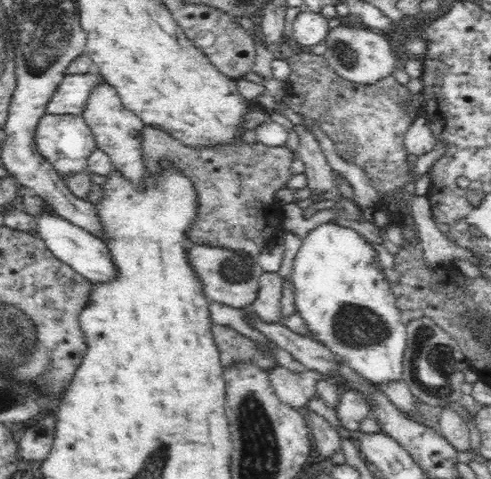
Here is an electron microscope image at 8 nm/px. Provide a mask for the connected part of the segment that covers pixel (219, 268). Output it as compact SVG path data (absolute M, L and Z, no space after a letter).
M191 244L187 250L187 259L210 301L244 309L256 300L260 275L263 273L256 258L228 248Z

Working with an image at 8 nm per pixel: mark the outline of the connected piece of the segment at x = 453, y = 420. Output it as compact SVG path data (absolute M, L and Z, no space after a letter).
M452 406L441 409L438 431L460 453L470 450L470 430Z

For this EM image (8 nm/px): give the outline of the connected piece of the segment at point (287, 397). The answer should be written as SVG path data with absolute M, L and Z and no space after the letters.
M276 366L269 371L269 378L274 394L282 402L303 411L307 402L317 394L316 383L319 380L330 380L330 375L322 375L312 370L294 373L282 366Z

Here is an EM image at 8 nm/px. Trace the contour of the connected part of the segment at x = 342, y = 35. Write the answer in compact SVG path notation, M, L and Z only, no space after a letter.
M332 25L325 38L325 59L330 69L342 79L358 84L372 84L390 76L397 69L398 56L388 43L389 37L369 28L355 28L353 25Z

